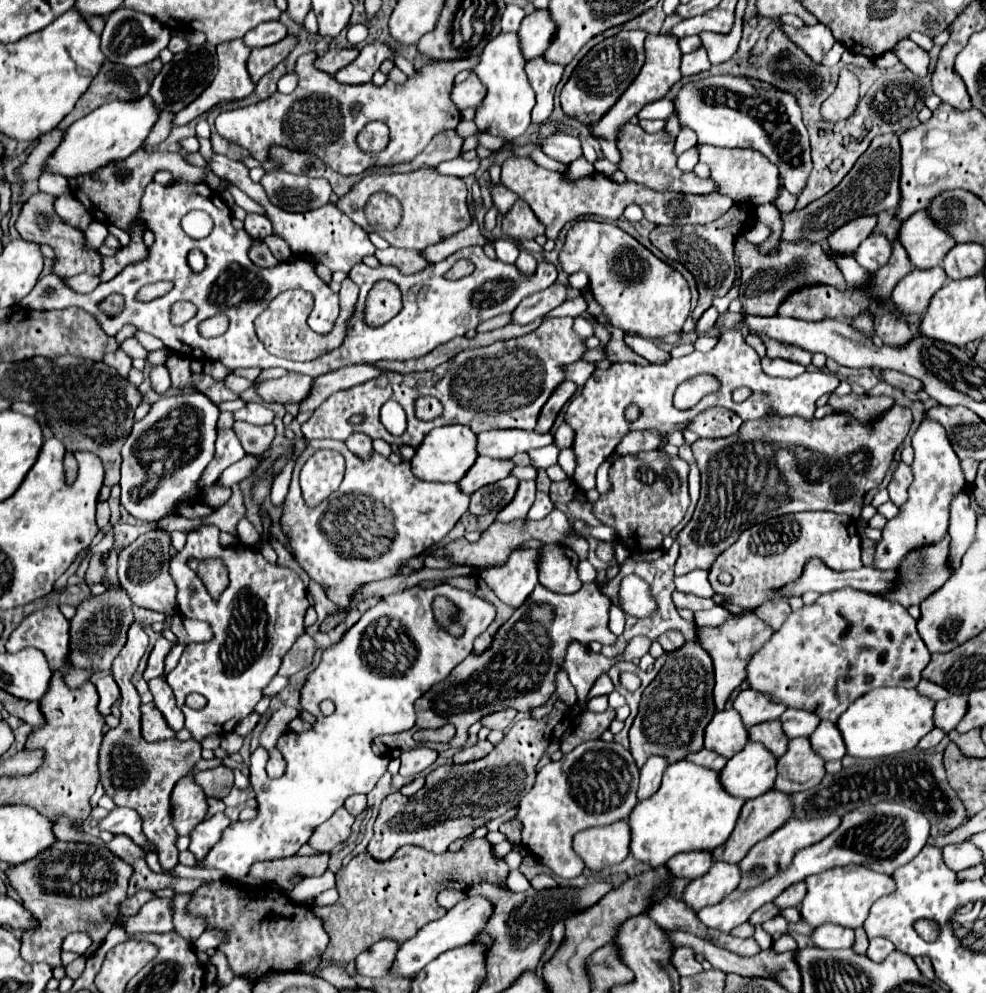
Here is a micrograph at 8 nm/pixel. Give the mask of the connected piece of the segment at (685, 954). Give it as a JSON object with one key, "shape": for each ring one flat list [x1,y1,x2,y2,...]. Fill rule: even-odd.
{"shape":[[674,948,670,954,670,964,676,968,676,972,680,976,694,976,698,972,702,972,700,962,696,960,694,952,690,948]]}

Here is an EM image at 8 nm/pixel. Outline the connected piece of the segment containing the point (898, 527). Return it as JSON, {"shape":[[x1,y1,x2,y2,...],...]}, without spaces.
{"shape":[[924,418,912,436,912,448,914,482,908,488,908,500,900,506,898,514,888,520,882,530,880,542,876,544,872,566,878,570,898,570,910,552,940,542,948,534,950,504,956,494,966,490,966,478,960,468,960,458,952,450,952,444,940,424]]}

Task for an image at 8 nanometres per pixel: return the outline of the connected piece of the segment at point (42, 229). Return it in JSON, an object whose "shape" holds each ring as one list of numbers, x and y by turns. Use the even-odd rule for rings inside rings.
{"shape":[[38,192,36,196,32,196,22,212,20,212,20,218,16,220,16,230,20,232,20,236,24,240,30,240,30,242,44,242,48,246,52,246,56,258,54,258,54,272,58,276,76,276,76,274,94,274,98,276,100,274,100,254,98,252,86,252,84,250,84,234,68,224,64,224,56,212,54,212,54,198,48,196,48,194,42,194]]}

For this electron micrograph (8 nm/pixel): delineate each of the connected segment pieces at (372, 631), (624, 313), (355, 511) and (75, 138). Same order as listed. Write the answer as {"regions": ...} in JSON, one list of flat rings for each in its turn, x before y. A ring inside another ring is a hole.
{"regions":[[[438,584,434,588,412,588,406,592,398,592,392,596,386,596,386,600,380,600,376,606,366,610,362,618,330,648,322,652,322,660,316,670,312,670,306,676,306,682,300,690,300,706,306,706,308,712,316,716,316,722,306,732,284,732,278,738,276,748,282,752,286,760,286,772,280,778,270,778,266,774,266,762,268,752,264,748,258,748,250,756,250,784,256,792,258,800,258,816,248,822,234,822,228,828,224,828,220,840,210,848,206,858,198,860,198,864,212,864,212,866,200,866,200,868,218,868,228,878,244,878,248,874,250,864,258,860,280,860,294,856,302,844,308,842,314,828,326,822,348,796,352,794,368,794,380,776,388,770,388,760,376,758,372,752,372,742,376,736,382,734,394,734,402,732,414,726,414,702,424,696,436,682,444,680,448,672,460,664,470,652,474,640,492,624,496,616,496,608,468,592,454,588,450,584],[436,596,448,598,454,606,454,622,464,626,464,638,452,638,446,634,440,626,434,622,432,614,432,602],[330,698,336,706,332,716,322,716,318,710,318,704,322,700]],[[578,220,566,234,566,244,560,252,560,266,564,272,586,272,590,278,590,292,594,300,602,306,604,316,608,322,622,330,632,332,642,338,660,338,672,332,680,332,688,312,690,312,690,290,684,276,674,270,664,260,656,258,646,246,642,246,636,238,628,232,618,228,610,222,596,222,596,220]],[[310,440,306,450,300,452,300,456,294,460,294,470,292,470,292,482,290,482,290,492,284,500,284,510,280,516,280,528,290,540,290,548,294,554,294,560,302,566,302,570,314,580,314,582,324,582,328,584,326,596,336,602,336,606,344,608,352,600,352,592,366,582,372,580,384,580,390,576,396,576,402,568,402,564,408,558,420,556,426,548,434,546,440,542,458,522,458,518,468,510,468,500,470,496,462,494,456,484,440,484,440,482,424,482,416,480,412,476,410,464,400,462,398,466,390,464,388,458,382,458,378,454,372,456,372,460,362,462,358,460,344,442,338,440],[322,448,332,448,338,450,346,458,346,476,340,484,340,490,330,494,328,500,320,502,318,506,308,506,302,498,300,484,298,484,298,474,304,462]],[[148,96,138,102,108,102,90,112,88,116,76,120,64,132,60,146,48,156,42,172,76,178,82,174,92,174,110,162,124,160,142,146,156,118,158,110,152,106,152,100]]]}

